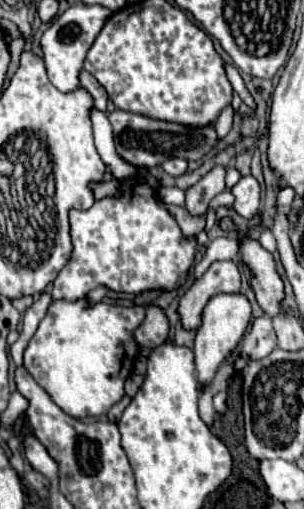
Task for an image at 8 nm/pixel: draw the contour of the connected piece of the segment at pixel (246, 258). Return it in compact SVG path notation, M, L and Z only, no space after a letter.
M222 217L220 219L220 229L222 231L234 231L236 239L240 243L238 251L238 261L240 265L248 267L252 273L252 289L256 293L256 301L262 307L262 311L270 317L284 315L286 309L282 307L284 301L284 281L276 269L274 255L266 251L260 241L252 239L244 229L238 229L238 225L232 221L232 217Z

